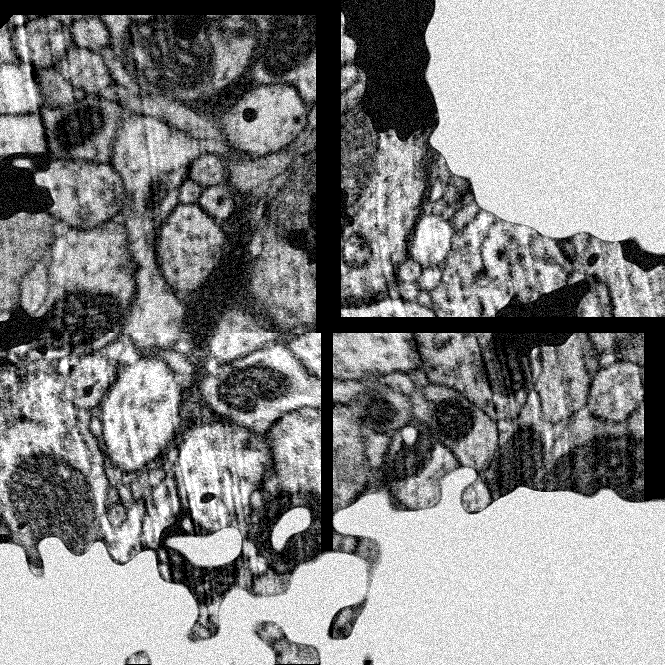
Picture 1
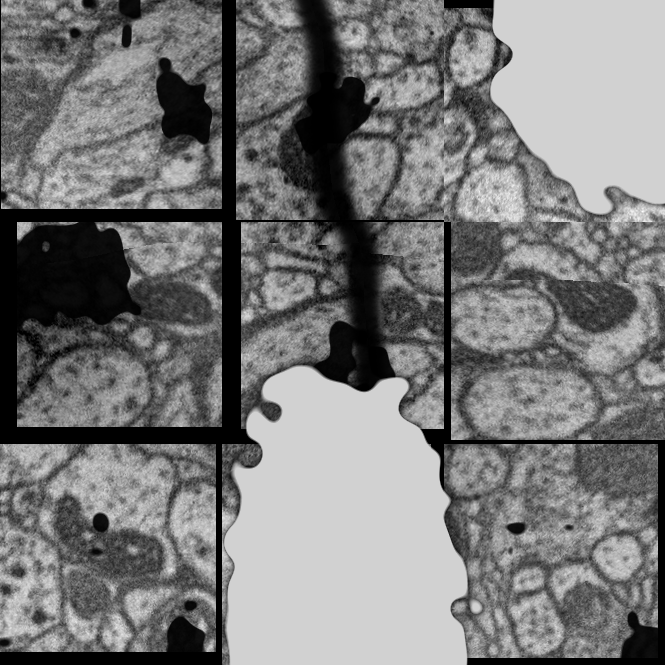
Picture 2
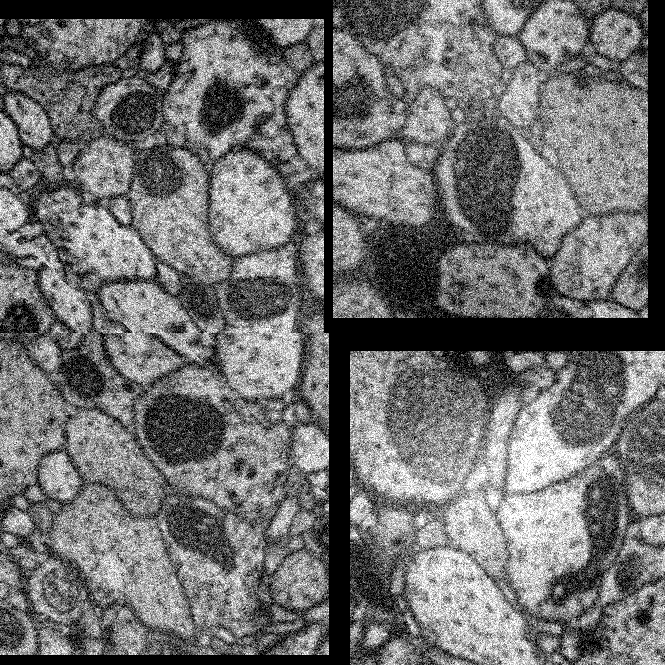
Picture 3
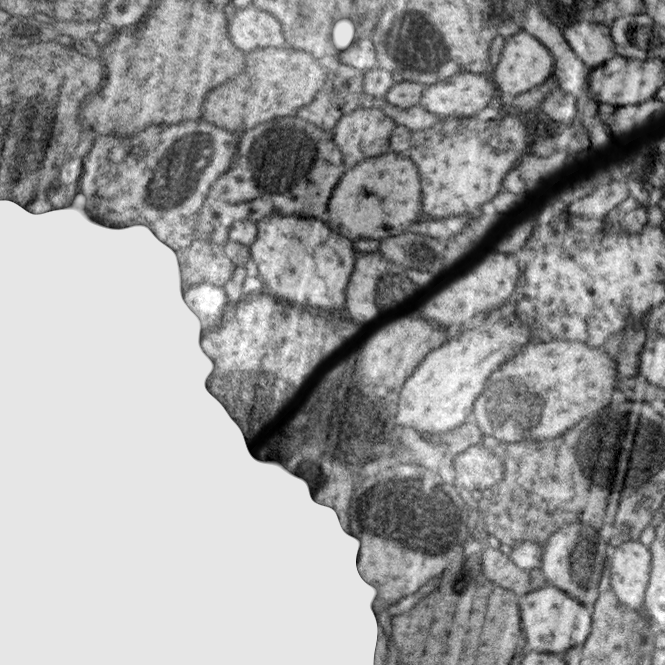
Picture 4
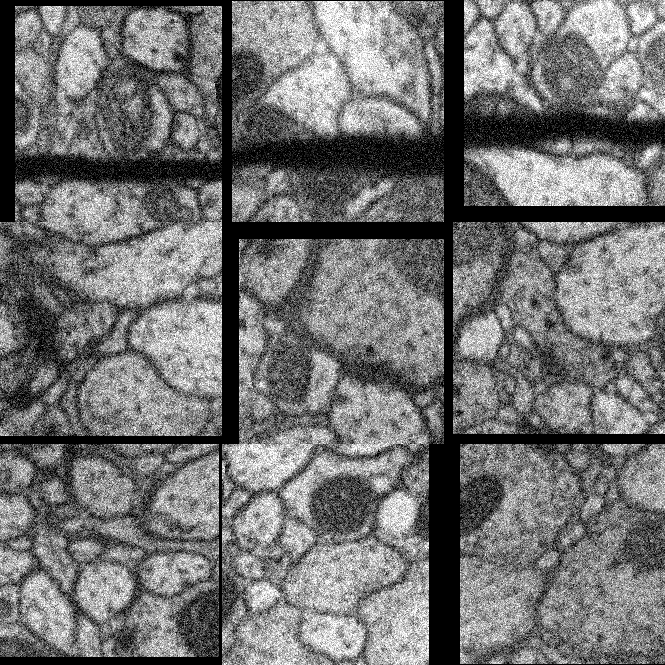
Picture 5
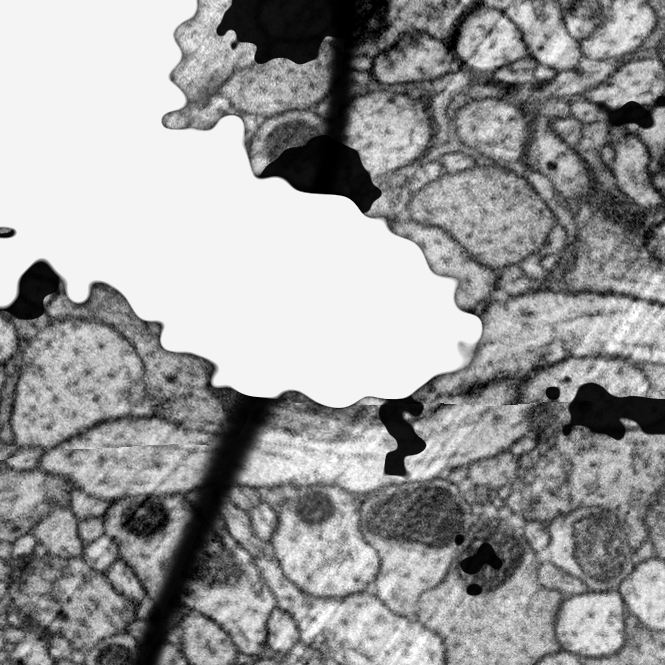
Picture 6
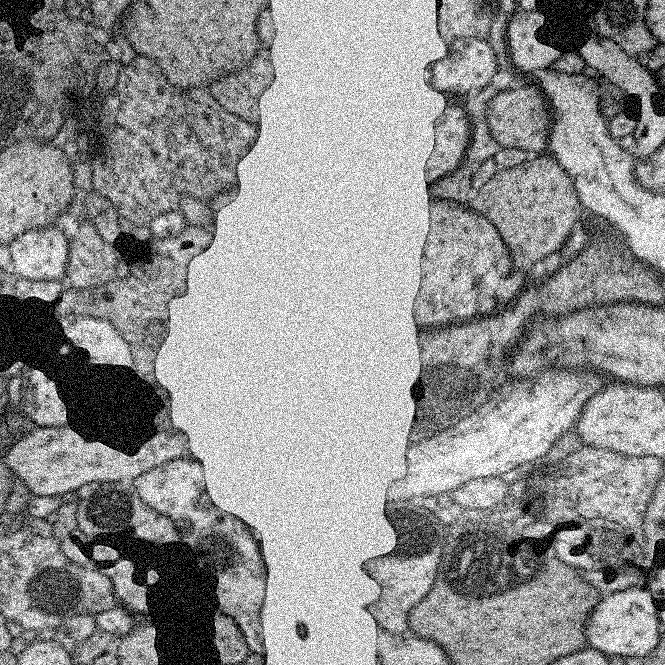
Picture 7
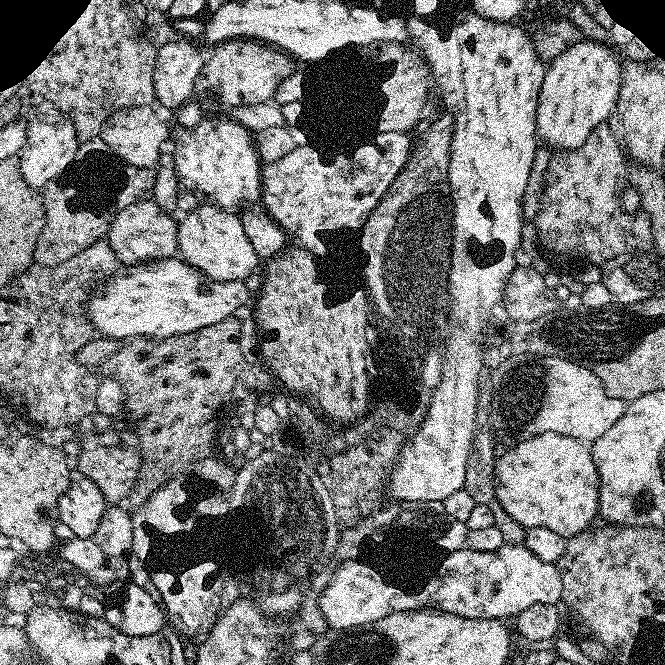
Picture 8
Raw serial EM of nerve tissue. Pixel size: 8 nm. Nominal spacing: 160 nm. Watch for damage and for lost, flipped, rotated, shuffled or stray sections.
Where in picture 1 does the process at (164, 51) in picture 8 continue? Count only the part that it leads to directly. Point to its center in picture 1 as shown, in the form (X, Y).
(471, 505)

